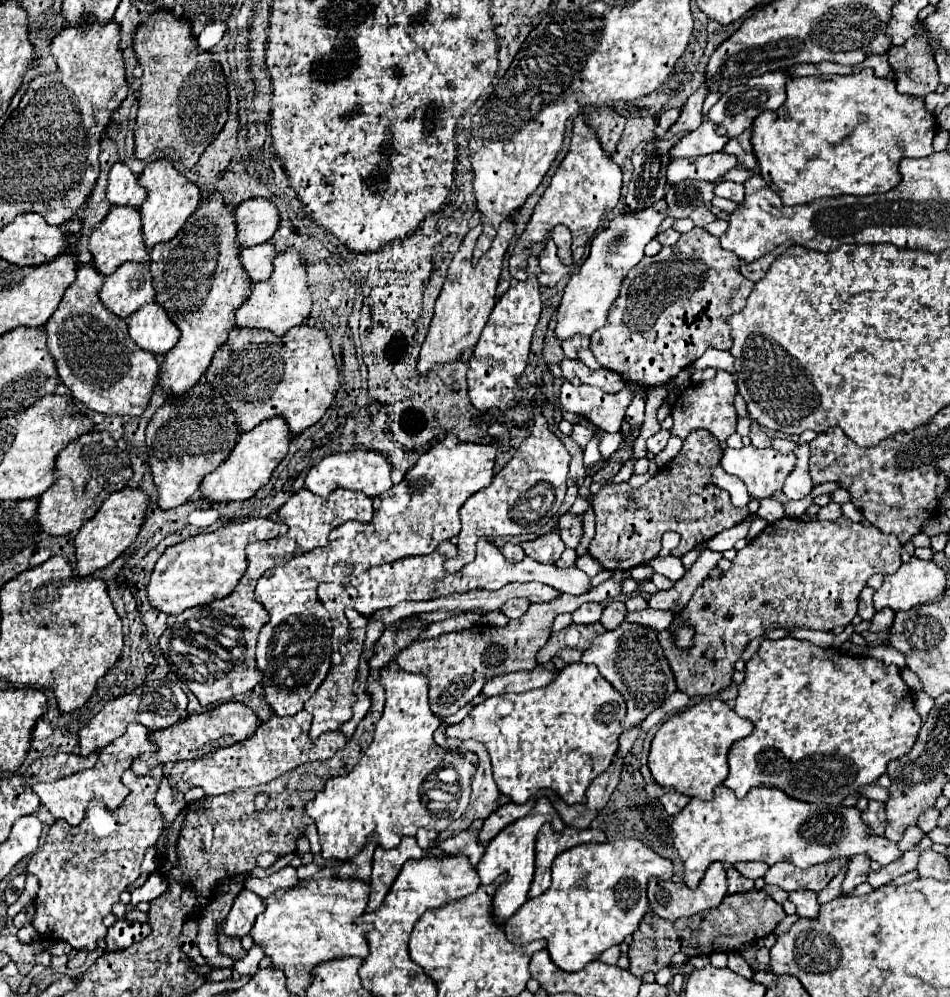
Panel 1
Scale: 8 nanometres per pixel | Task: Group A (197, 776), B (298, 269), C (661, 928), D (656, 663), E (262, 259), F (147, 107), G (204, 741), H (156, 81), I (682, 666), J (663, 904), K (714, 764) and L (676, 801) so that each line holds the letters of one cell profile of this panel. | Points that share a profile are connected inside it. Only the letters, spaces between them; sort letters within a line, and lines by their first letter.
A
B
C
D
E
F H
G
I
J
K
L

